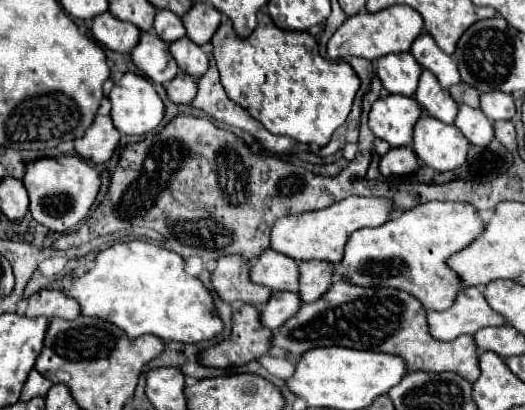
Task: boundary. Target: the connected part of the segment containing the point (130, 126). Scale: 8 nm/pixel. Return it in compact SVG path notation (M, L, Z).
M127 72L121 76L121 80L115 82L111 94L109 94L109 100L111 100L111 118L113 118L113 124L115 128L121 132L121 134L127 134L127 136L143 136L143 134L149 134L153 132L161 120L163 120L163 102L161 98L157 96L153 84L139 76L139 74L133 74L133 72Z

